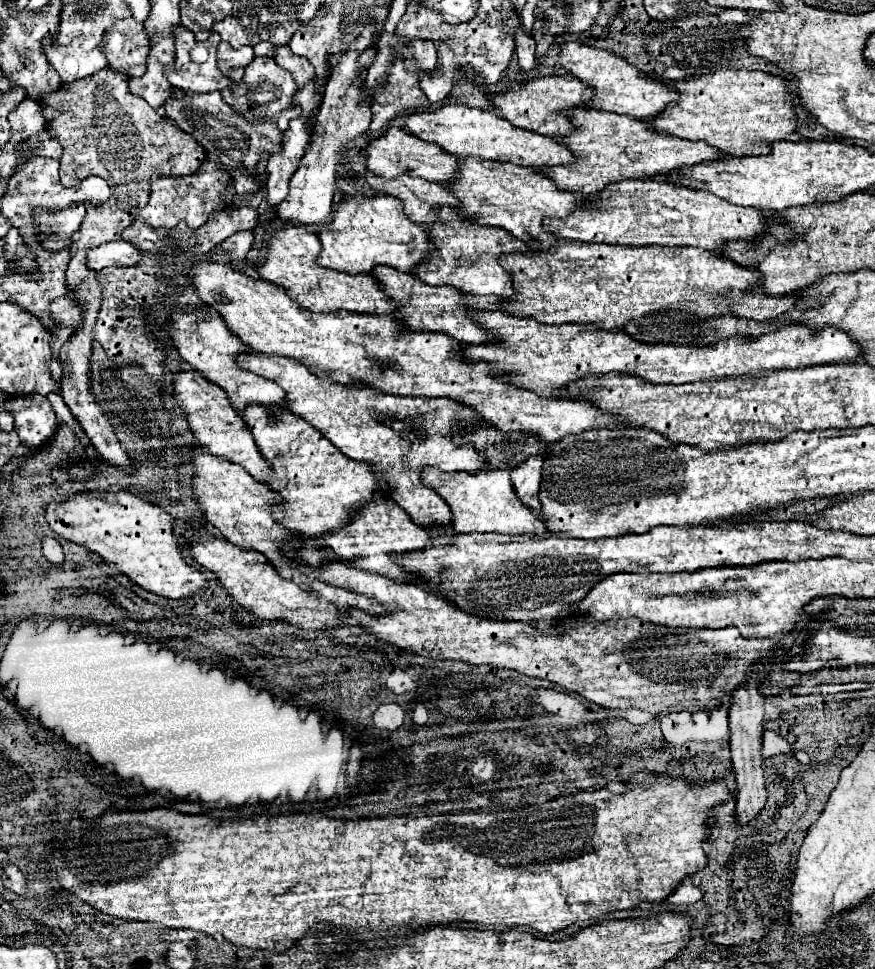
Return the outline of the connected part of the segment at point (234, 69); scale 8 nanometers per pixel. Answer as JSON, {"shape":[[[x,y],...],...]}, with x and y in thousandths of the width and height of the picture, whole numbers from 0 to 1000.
{"shape":[[[253,42],[249,49],[249,70],[264,83],[273,83],[280,74],[280,68],[291,60],[287,47],[266,51],[261,43]]]}

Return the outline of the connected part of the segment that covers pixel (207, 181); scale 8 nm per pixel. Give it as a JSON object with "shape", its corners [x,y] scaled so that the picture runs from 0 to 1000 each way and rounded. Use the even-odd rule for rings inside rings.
{"shape":[[[239,165],[227,171],[225,178],[216,182],[177,182],[173,188],[173,204],[170,211],[163,215],[161,223],[163,227],[175,233],[175,235],[198,235],[207,227],[214,227],[216,235],[227,235],[232,233],[243,219],[255,217],[269,202],[266,194],[266,184],[253,175],[250,165]],[[257,182],[257,188],[253,186]]]}

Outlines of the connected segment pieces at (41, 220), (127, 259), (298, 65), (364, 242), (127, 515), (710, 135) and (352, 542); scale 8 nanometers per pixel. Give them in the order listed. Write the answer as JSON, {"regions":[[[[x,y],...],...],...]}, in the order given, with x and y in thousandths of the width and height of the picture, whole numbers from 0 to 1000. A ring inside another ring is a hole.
{"regions":[[[[93,208],[81,211],[72,217],[49,217],[40,215],[40,241],[49,256],[56,260],[67,260],[81,256],[83,241],[90,237],[95,223],[99,221]]],[[[141,248],[115,252],[104,260],[99,260],[102,279],[115,279],[120,275],[150,275],[150,272],[157,272],[159,268],[161,268],[159,258]]],[[[317,47],[312,62],[326,70],[328,74],[333,74],[333,78],[339,83],[339,89],[346,91],[360,76],[360,71],[355,68],[355,64],[347,58],[339,58],[333,54],[330,47]]],[[[449,202],[394,204],[381,221],[381,227],[367,235],[365,248],[365,275],[397,283],[422,283],[433,272],[447,275],[458,281],[470,281],[481,268],[497,260],[495,252],[488,248],[488,239],[461,221],[458,208]]],[[[95,508],[77,516],[61,516],[51,524],[51,535],[63,551],[97,563],[120,582],[131,582],[136,592],[168,611],[186,617],[211,617],[237,603],[227,588],[211,582],[195,549],[195,533],[147,508]]],[[[822,72],[815,76],[803,76],[799,80],[792,78],[776,85],[762,85],[762,89],[776,97],[774,105],[769,109],[762,109],[749,122],[737,124],[742,128],[739,132],[753,138],[765,138],[792,147],[803,144],[810,151],[819,153],[826,161],[865,161],[879,157],[870,151],[870,147],[881,149],[883,144],[897,144],[897,140],[909,136],[911,120],[906,116],[906,103],[899,97],[899,85],[890,78],[856,72]]],[[[433,510],[424,520],[419,520],[419,524],[415,524],[415,528],[410,528],[410,533],[406,533],[406,537],[401,537],[401,541],[397,541],[397,545],[390,545],[387,549],[374,549],[374,553],[367,555],[371,563],[376,563],[390,578],[403,582],[406,586],[431,590],[447,599],[467,601],[465,592],[449,580],[449,576],[461,570],[483,566],[483,559],[490,555],[490,549],[486,545],[479,545],[465,533],[465,528],[456,524],[449,514],[445,514],[445,510]]]]}

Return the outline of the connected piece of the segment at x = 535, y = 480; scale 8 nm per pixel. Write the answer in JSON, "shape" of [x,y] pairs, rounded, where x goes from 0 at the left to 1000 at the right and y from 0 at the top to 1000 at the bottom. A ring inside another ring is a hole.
{"shape":[[[621,471],[605,473],[598,481],[584,485],[584,499],[589,504],[589,510],[598,520],[607,522],[607,526],[618,528],[616,520],[616,499],[618,499],[618,483],[621,483]]]}

